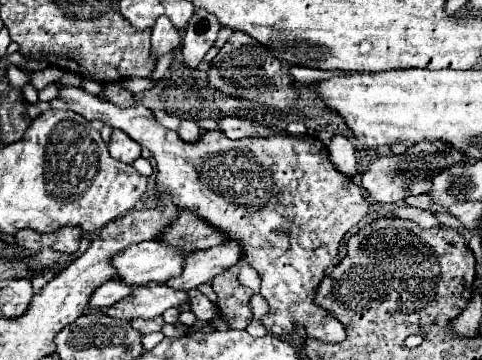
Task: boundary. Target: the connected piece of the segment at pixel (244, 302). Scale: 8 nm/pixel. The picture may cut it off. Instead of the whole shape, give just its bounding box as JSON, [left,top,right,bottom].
[212,270,254,330]

